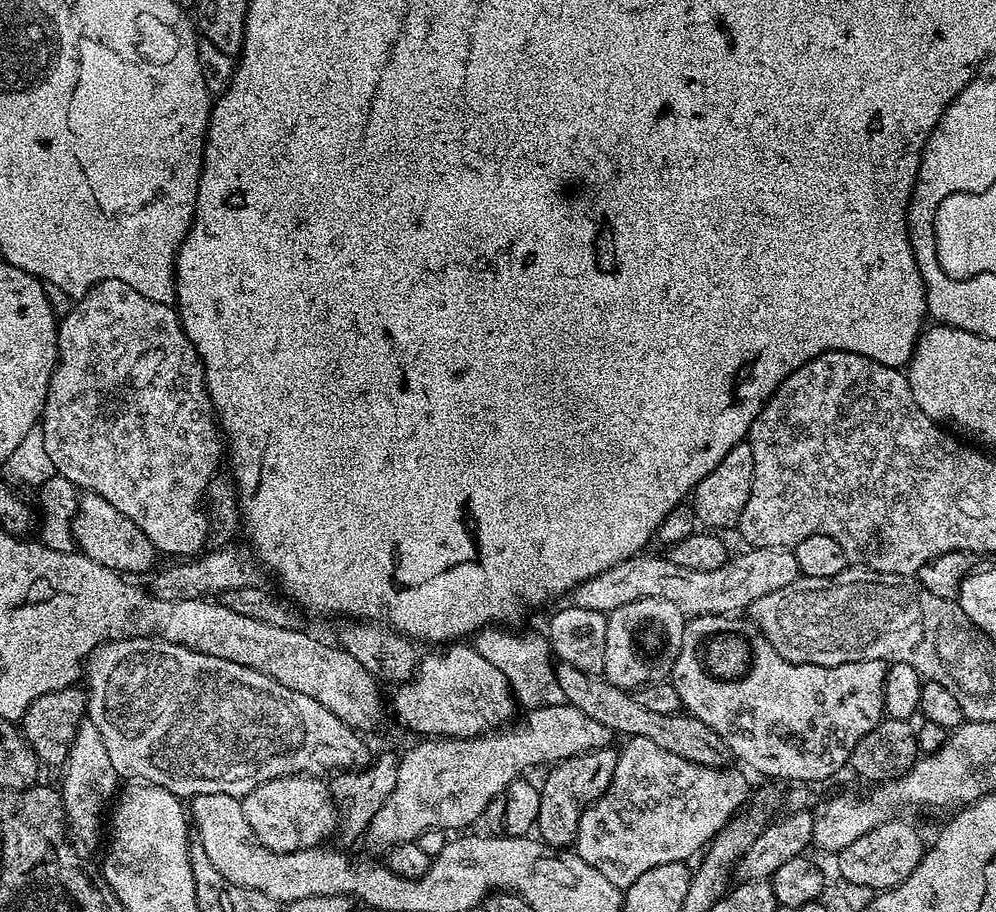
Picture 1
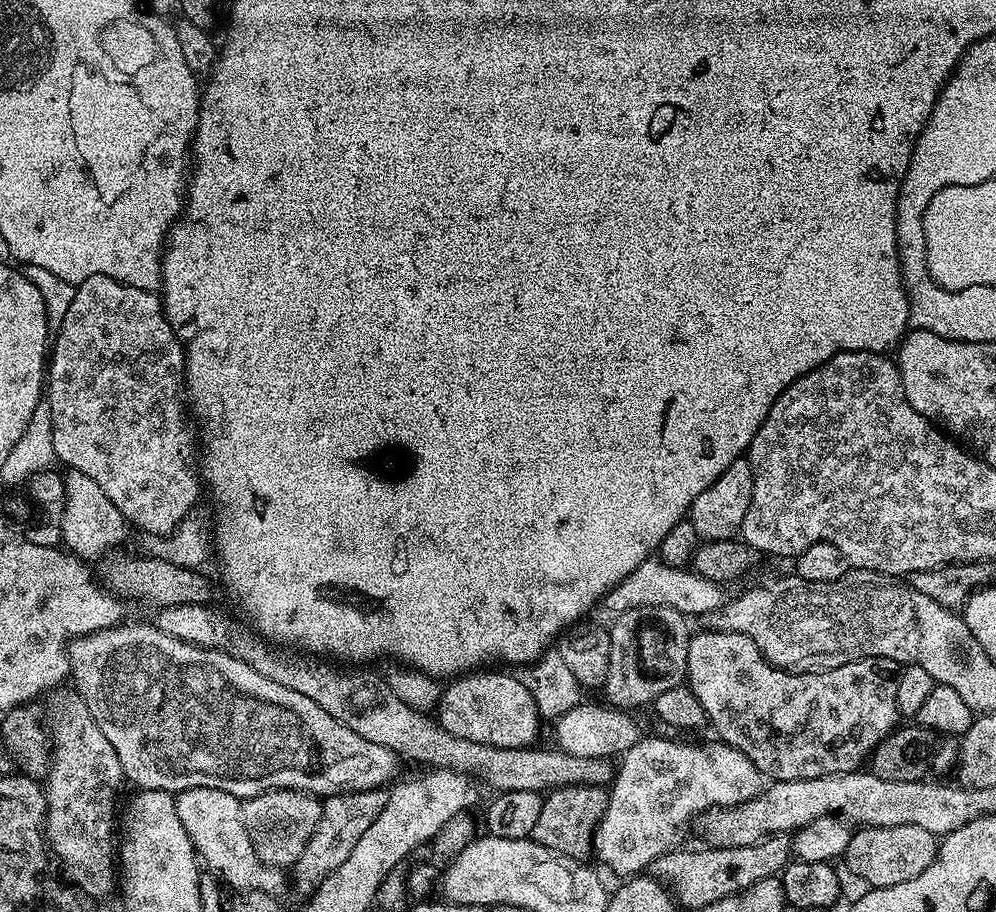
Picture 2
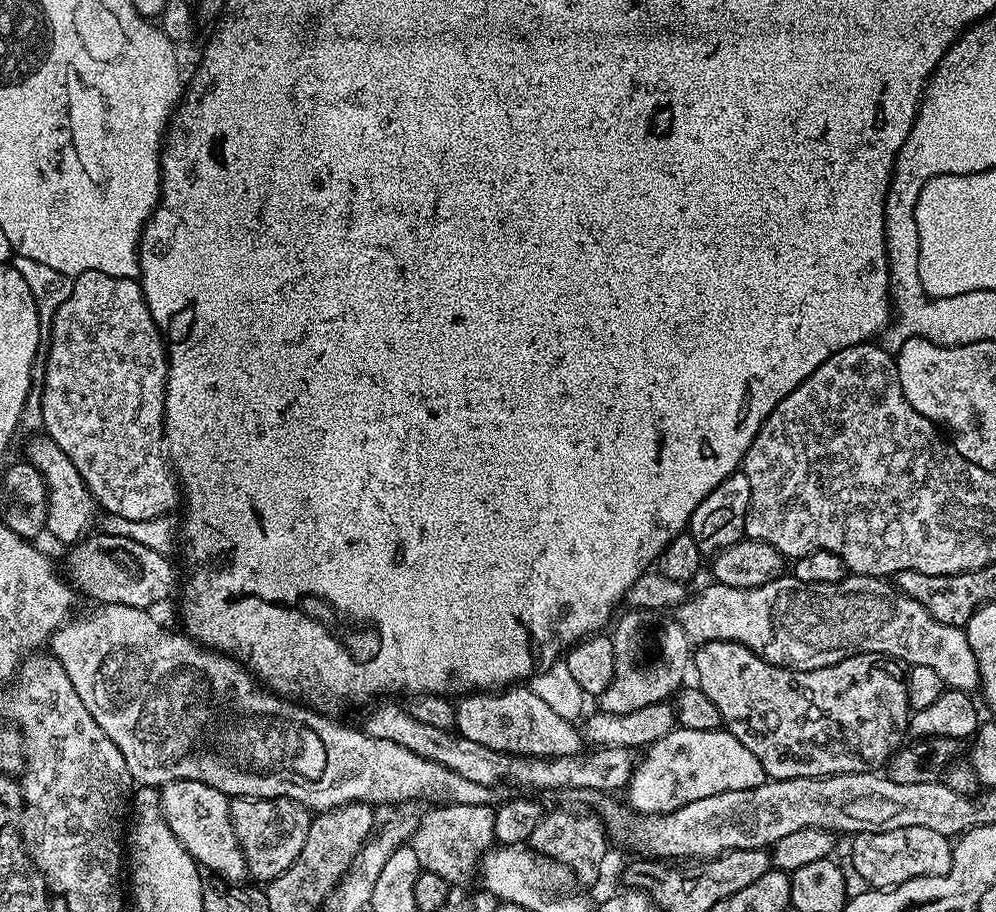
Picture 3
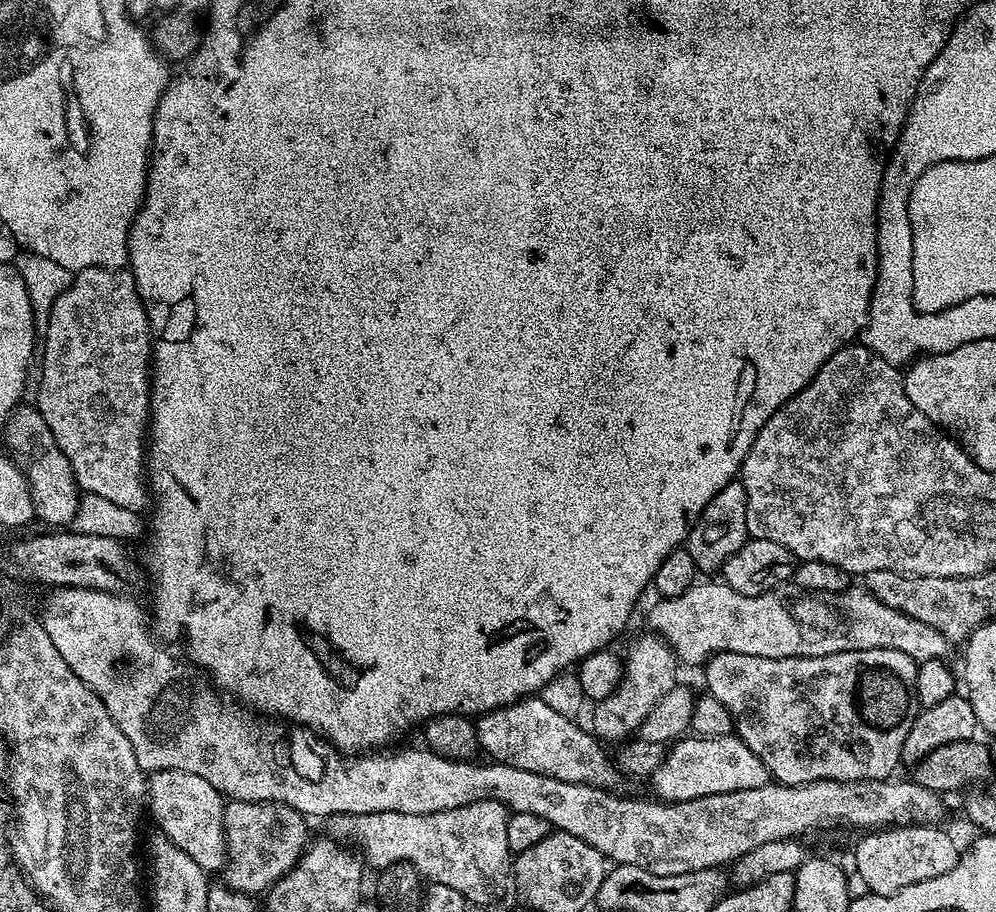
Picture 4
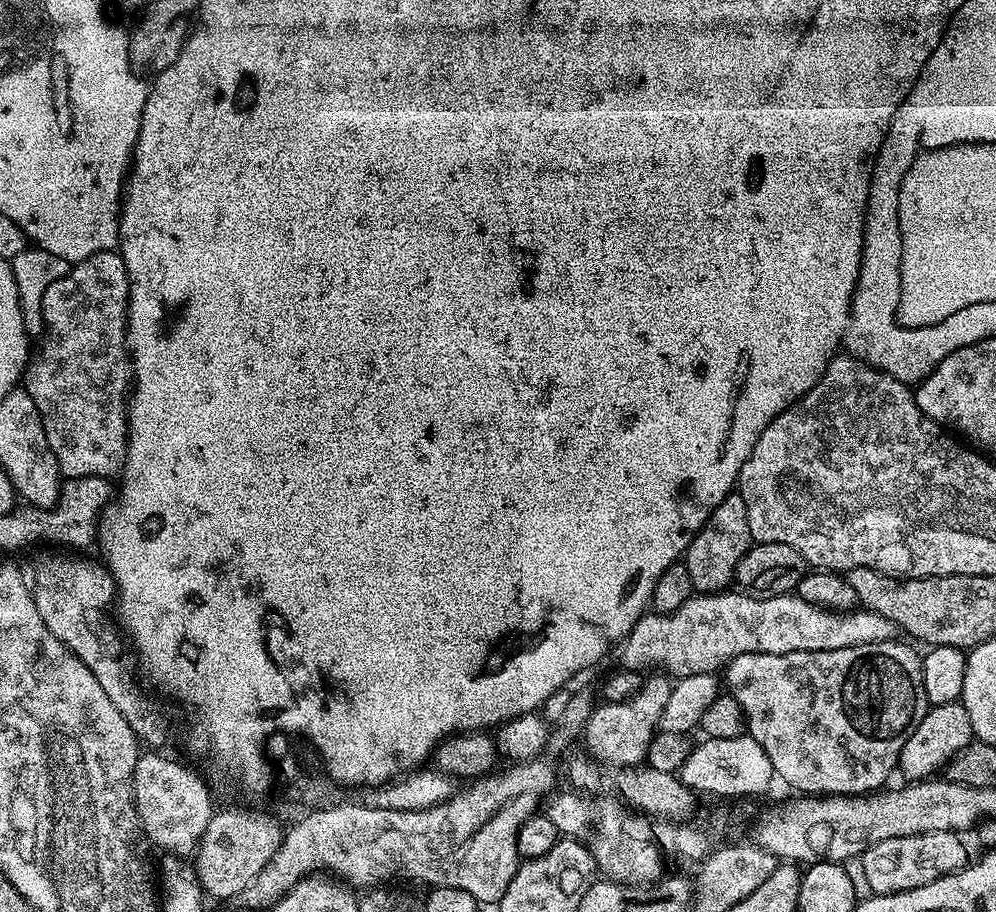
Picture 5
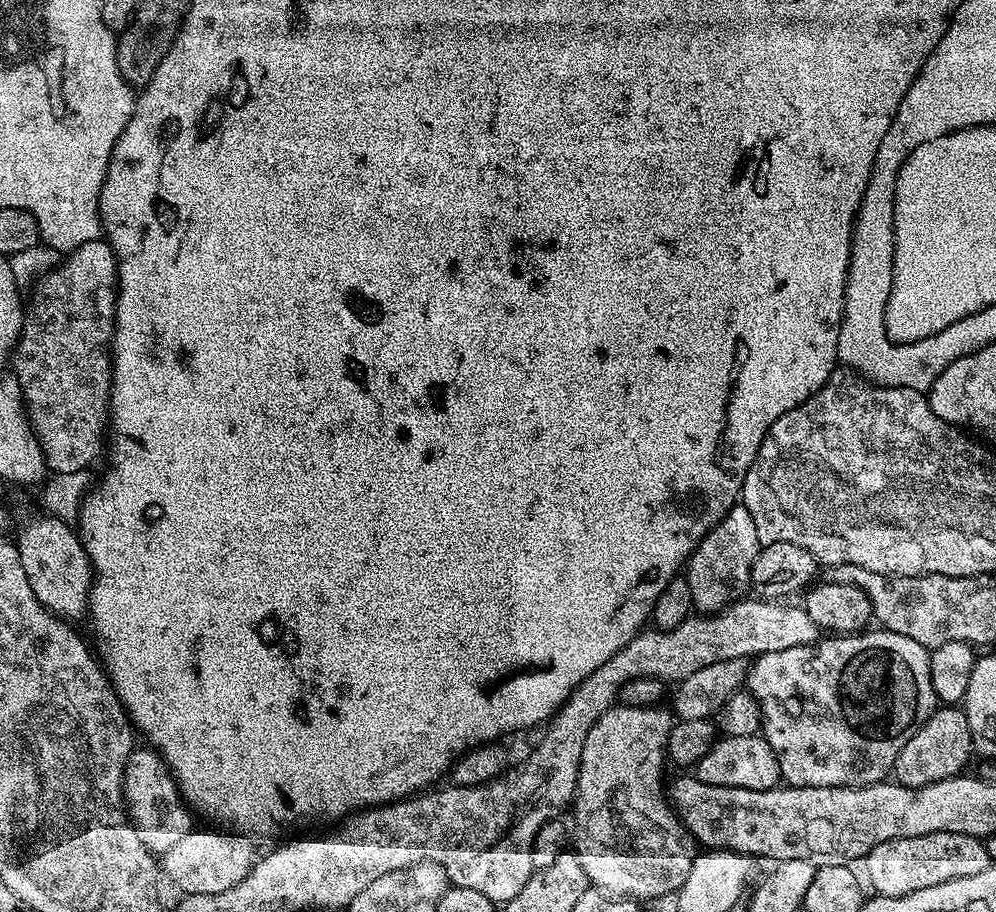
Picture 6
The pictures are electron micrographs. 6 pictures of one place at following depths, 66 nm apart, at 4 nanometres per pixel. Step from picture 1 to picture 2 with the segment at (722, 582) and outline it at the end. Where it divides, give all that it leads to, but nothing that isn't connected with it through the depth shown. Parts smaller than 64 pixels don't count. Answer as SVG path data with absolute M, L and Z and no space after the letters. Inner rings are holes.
M649 558L630 570L622 582L618 582L604 595L602 608L611 614L629 612L639 608L673 608L686 618L711 614L726 602L725 589L721 585L702 578L688 568L666 566L658 558Z

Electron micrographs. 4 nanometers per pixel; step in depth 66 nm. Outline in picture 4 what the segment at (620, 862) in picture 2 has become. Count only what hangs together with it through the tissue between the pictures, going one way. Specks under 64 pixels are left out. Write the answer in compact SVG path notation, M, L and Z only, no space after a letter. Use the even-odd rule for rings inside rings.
M695 734L685 735L667 749L662 766L658 766L658 770L653 772L650 777L650 783L656 787L655 795L664 802L693 800L710 794L722 794L734 790L754 790L758 786L769 783L769 780L766 766L760 761L758 754L754 754L754 750L750 750L750 746L746 746L746 742L742 742L740 737L735 734L722 738L706 738Z

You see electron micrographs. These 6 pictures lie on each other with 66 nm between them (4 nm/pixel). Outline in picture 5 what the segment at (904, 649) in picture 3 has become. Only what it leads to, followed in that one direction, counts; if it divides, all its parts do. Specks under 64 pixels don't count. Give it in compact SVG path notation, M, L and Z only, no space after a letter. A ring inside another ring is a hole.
M725 590L723 592L705 592L703 594L693 594L686 602L682 602L682 606L678 606L678 610L673 612L653 612L641 616L640 621L630 630L630 634L624 637L619 645L620 664L619 667L624 670L645 670L644 668L652 668L648 670L663 670L669 677L679 678L689 676L690 674L706 674L707 672L716 674L721 671L734 658L738 658L738 654L758 654L765 652L766 654L790 654L791 652L817 652L818 650L838 650L846 646L858 646L859 644L869 644L870 642L886 642L887 640L897 639L898 629L895 624L890 622L890 618L882 618L882 614L877 612L869 612L867 610L853 610L850 612L833 612L831 608L817 608L815 604L808 604L801 596L789 594L787 596L775 596L774 598L758 599L756 596L749 596L743 591Z

